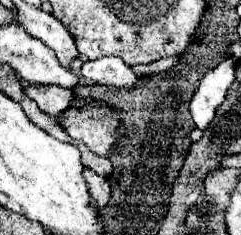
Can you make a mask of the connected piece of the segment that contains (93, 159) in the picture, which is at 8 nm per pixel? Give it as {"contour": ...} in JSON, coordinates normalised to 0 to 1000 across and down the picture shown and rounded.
{"contour":[[[324,604],[324,638],[332,638],[332,655],[340,655],[340,698],[349,698],[349,706],[398,723],[398,732],[423,740],[423,749],[456,749],[456,740],[465,740],[465,689],[456,689],[456,681],[382,655],[340,604]]]}

